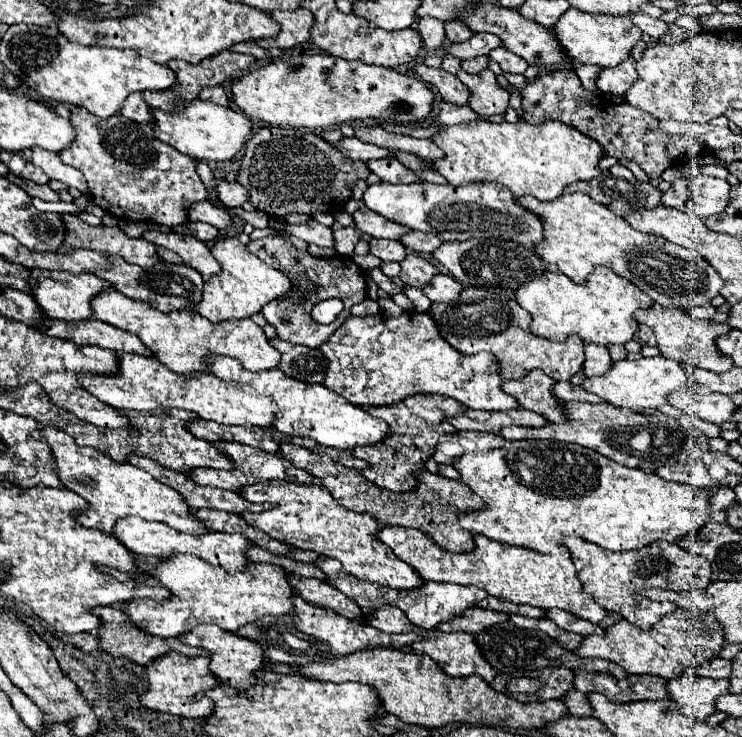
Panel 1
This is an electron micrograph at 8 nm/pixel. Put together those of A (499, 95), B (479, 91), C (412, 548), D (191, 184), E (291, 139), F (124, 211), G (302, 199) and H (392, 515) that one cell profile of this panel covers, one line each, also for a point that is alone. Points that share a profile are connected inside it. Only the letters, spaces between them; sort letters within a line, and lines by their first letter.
A B
C
D F
E G
H

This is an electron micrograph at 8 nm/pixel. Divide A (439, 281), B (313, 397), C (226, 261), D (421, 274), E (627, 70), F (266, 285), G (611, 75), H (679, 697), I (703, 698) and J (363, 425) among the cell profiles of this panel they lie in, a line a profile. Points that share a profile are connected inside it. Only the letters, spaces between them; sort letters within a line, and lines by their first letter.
A
B J
C F
D
E G
H I

